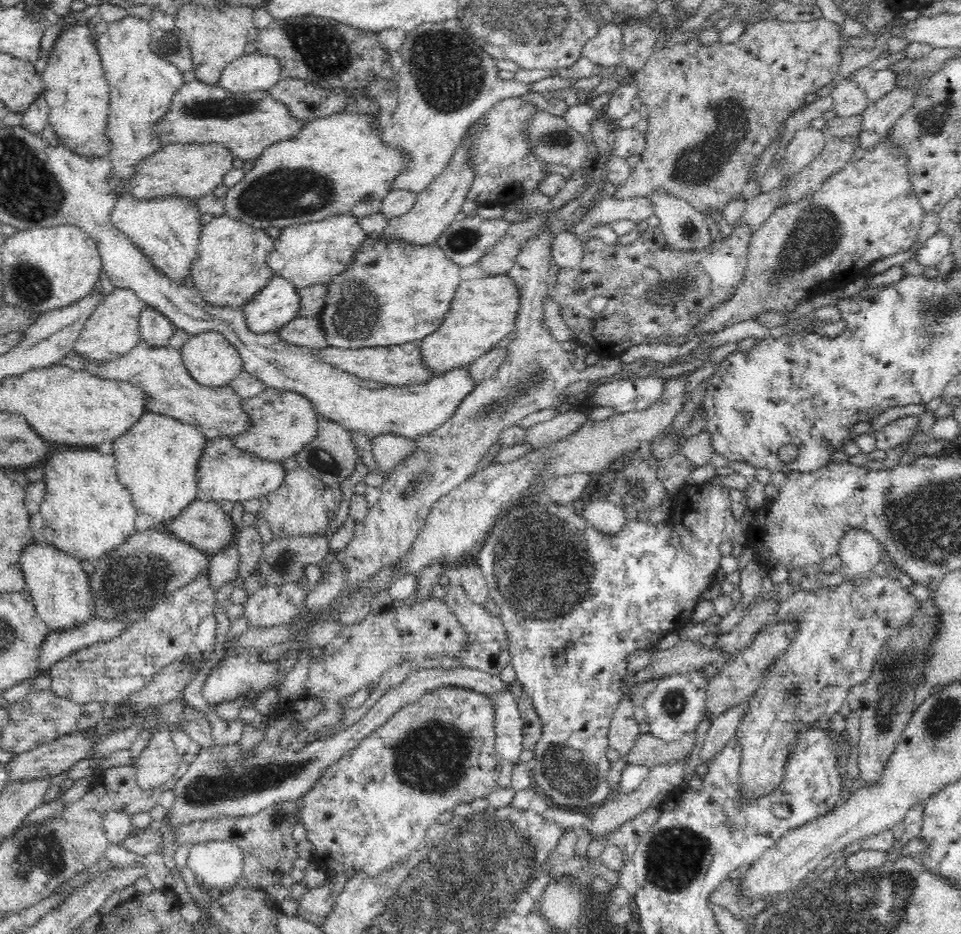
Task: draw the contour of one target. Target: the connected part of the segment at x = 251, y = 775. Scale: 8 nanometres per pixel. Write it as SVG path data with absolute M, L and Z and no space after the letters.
M466 666L455 669L420 669L408 675L402 684L388 690L354 725L327 738L306 744L298 752L278 745L278 716L274 712L269 716L270 728L264 730L263 740L251 751L242 751L238 743L224 746L214 744L203 748L194 762L189 763L188 770L172 787L175 801L169 812L170 826L174 829L182 824L200 820L204 822L222 816L254 816L268 806L274 807L280 802L296 798L300 800L304 794L310 792L316 780L320 780L320 776L330 768L330 764L336 764L344 754L352 752L354 747L376 728L380 728L392 714L420 700L424 694L445 686L461 686L488 696L509 691L508 684L500 675Z

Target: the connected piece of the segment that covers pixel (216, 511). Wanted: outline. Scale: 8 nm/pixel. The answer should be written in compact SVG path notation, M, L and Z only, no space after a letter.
M198 498L192 504L188 504L172 522L162 524L160 530L170 534L170 536L186 541L205 555L214 556L219 554L222 548L236 542L240 529L234 527L232 517L224 512L220 507L220 503L214 500Z

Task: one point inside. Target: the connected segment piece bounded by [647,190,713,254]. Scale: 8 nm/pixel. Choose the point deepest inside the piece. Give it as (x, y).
(684, 228)

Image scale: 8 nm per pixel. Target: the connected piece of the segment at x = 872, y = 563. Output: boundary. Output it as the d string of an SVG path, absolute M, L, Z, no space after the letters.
M861 528L844 532L838 550L842 559L841 572L852 583L864 583L871 576L870 573L873 572L874 567L881 562L881 544L875 539L875 536L868 534Z

